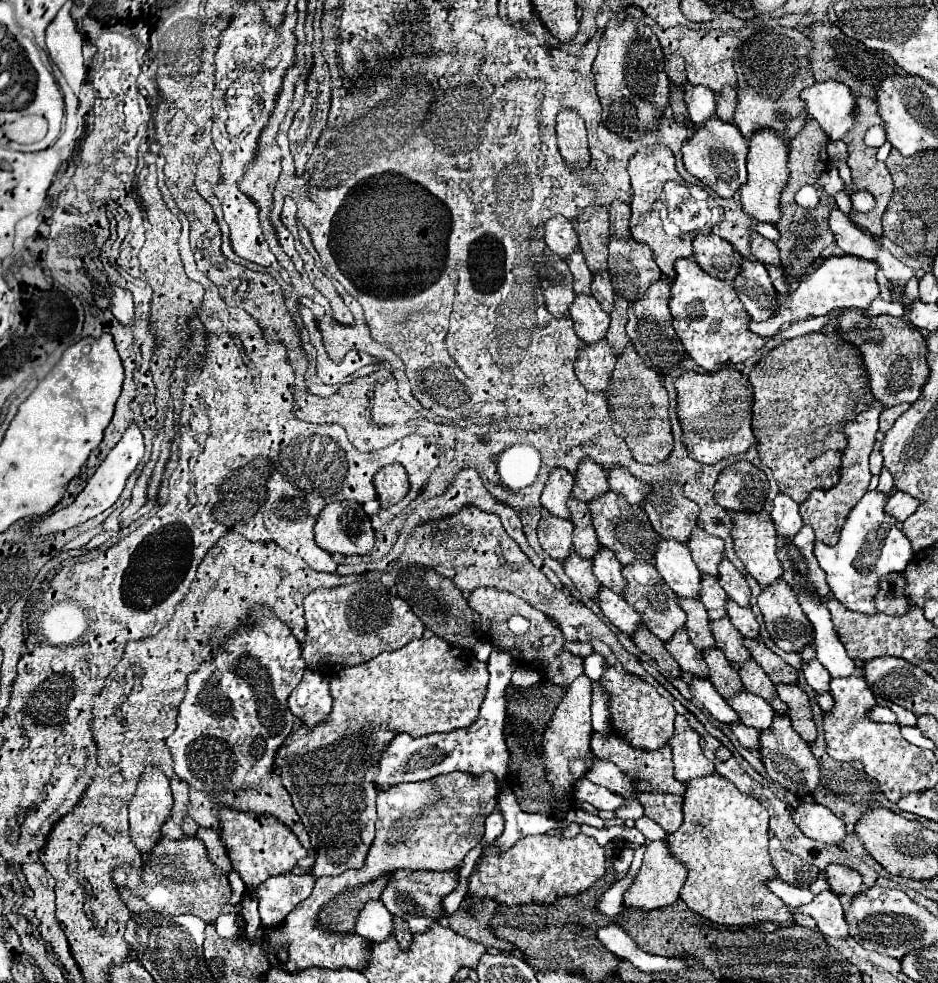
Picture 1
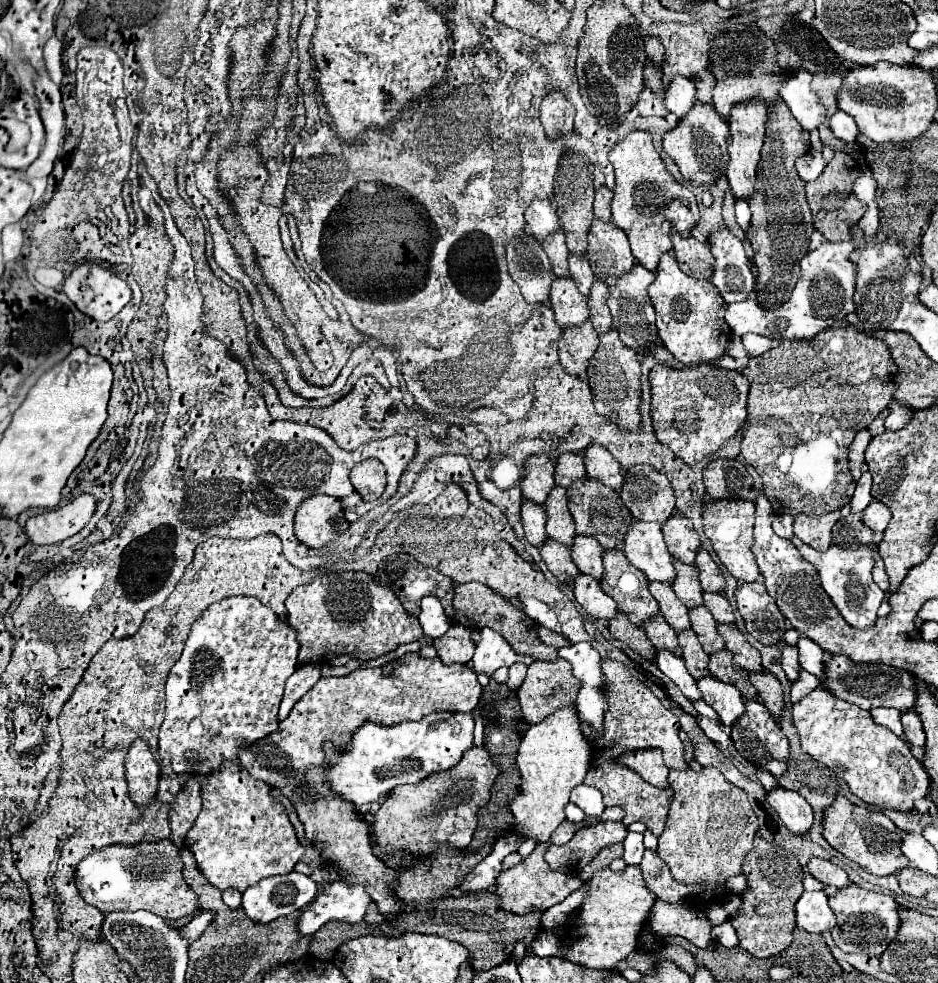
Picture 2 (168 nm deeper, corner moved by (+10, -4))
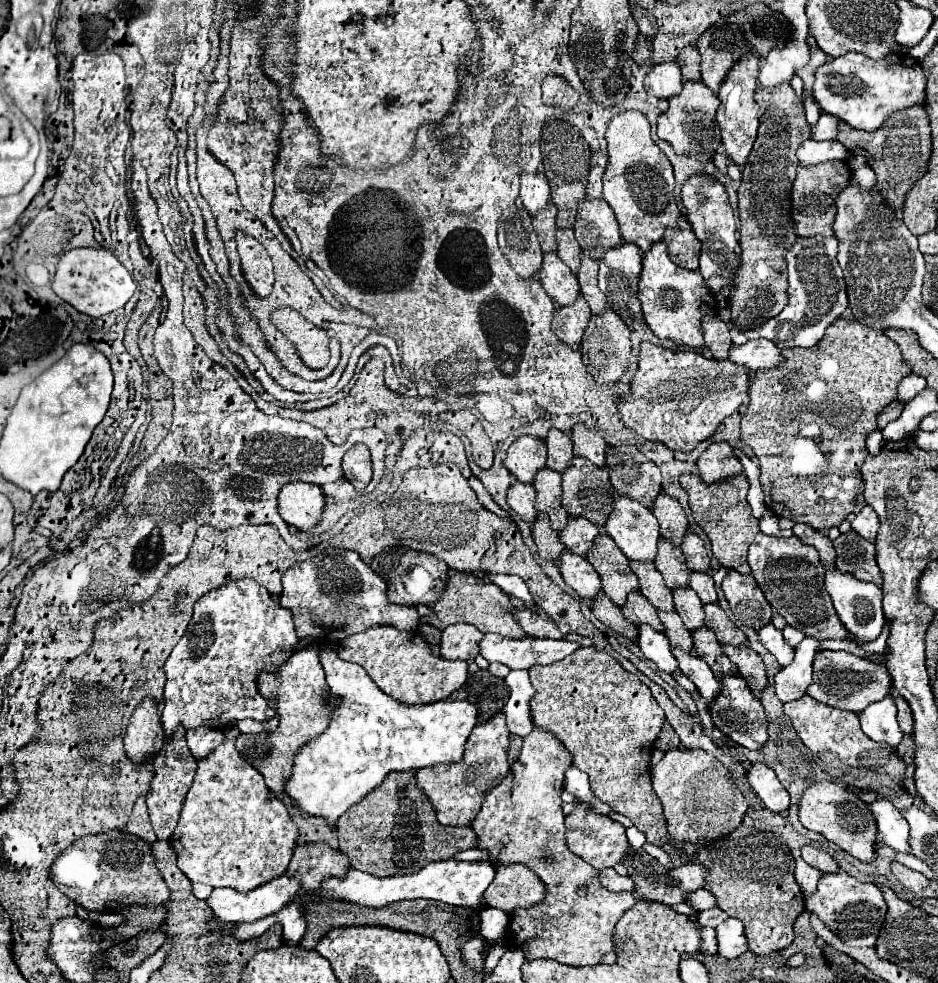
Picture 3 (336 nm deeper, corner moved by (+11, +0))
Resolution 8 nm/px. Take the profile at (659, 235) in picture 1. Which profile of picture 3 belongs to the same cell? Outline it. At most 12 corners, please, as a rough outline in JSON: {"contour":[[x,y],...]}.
{"contour":[[640,110],[606,130],[604,200],[646,252],[678,226],[672,164]]}

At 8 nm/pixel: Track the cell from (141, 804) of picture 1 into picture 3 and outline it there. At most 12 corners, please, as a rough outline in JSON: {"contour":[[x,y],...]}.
{"contour":[[146,696],[134,710],[124,748],[134,762],[166,742],[160,704]]}

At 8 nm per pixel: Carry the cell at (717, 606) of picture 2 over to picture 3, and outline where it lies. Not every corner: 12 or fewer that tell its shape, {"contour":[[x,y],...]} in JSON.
{"contour":[[692,572],[688,586],[708,604],[716,602],[710,574]]}

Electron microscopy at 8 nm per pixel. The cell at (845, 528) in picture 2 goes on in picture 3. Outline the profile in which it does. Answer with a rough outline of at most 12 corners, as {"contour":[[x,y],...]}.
{"contour":[[852,530],[834,540],[836,568],[882,584],[874,544]]}

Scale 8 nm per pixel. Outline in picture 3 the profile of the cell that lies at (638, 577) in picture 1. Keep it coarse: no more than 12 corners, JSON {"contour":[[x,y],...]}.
{"contour":[[608,534],[594,538],[586,560],[602,590],[622,606],[638,578]]}

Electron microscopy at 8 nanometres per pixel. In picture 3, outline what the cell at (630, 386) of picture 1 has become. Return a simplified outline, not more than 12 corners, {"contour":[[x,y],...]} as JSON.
{"contour":[[612,310],[582,336],[588,373],[613,385],[629,367],[630,330]]}

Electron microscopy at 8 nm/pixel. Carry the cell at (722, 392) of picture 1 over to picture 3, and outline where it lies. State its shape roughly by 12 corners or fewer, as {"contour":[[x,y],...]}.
{"contour":[[642,342],[622,422],[690,452],[748,400],[748,368]]}

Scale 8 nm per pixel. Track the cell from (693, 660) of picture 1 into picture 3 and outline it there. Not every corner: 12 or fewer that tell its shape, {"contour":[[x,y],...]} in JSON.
{"contour":[[630,592],[622,614],[634,624],[662,630],[654,608],[640,592]]}

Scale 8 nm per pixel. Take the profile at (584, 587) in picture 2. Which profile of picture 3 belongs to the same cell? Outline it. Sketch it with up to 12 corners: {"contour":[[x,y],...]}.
{"contour":[[560,554],[558,570],[580,598],[596,598],[600,578],[588,560]]}

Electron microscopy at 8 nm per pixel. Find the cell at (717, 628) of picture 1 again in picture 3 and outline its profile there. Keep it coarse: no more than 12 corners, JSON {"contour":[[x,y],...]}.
{"contour":[[692,588],[672,590],[688,630],[704,624],[704,608]]}

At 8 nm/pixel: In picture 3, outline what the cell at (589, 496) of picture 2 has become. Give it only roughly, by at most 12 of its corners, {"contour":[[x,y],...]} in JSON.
{"contour":[[574,456],[562,472],[570,516],[604,524],[614,488],[602,466]]}

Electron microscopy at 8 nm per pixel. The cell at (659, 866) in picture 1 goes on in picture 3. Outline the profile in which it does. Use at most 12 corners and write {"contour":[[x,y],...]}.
{"contour":[[534,728],[472,820],[480,862],[524,864],[526,960],[594,966],[638,900],[568,850],[570,754]]}

